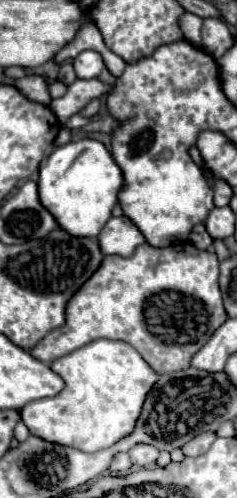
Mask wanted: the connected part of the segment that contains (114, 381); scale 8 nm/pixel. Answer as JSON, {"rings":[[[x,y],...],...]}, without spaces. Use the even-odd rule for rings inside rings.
{"rings":[[[119,340],[89,342],[51,362],[51,368],[63,376],[65,388],[55,398],[25,404],[21,418],[33,436],[83,452],[97,452],[125,438],[135,428],[149,388],[157,382],[157,374],[141,354]]]}

